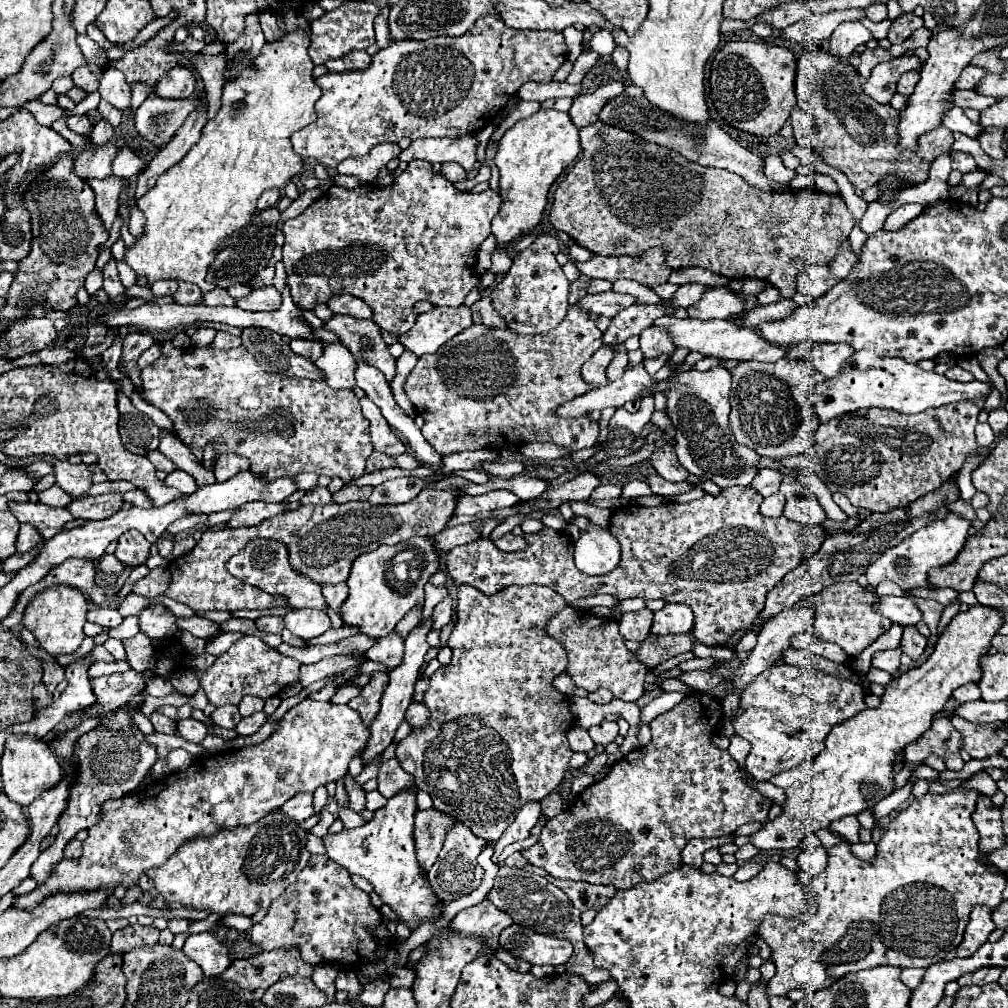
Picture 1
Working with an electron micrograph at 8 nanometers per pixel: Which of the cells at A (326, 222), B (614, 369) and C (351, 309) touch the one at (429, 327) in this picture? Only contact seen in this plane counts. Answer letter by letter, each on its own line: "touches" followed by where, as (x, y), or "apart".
A: touches (448, 306)
B: apart
C: apart

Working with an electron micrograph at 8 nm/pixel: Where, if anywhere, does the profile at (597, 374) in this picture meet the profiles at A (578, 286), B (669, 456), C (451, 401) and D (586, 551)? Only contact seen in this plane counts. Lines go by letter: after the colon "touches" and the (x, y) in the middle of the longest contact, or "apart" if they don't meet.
A: apart
B: apart
C: touches (583, 364)
D: apart

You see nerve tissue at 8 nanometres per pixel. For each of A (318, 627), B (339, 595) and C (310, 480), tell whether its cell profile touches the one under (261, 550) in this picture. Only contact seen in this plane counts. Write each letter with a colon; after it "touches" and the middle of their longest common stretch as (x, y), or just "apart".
A: touches (309, 608)
B: touches (323, 596)
C: apart

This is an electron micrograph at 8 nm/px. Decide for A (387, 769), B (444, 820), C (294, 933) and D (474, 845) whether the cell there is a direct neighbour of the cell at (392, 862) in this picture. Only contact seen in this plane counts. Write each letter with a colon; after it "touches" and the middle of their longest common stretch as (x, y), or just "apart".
A: touches (400, 792)
B: touches (414, 844)
C: touches (338, 864)
D: touches (433, 889)

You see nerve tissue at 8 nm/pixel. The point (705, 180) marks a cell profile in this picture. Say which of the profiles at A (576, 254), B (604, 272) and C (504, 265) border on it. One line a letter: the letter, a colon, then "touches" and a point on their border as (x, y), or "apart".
A: touches (585, 247)
B: touches (638, 254)
C: apart

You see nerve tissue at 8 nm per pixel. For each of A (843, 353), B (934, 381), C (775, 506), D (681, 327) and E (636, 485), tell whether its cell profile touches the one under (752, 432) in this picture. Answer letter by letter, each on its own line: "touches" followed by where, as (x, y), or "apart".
A: touches (810, 361)
B: touches (811, 403)
C: apart
D: touches (762, 361)
E: apart

